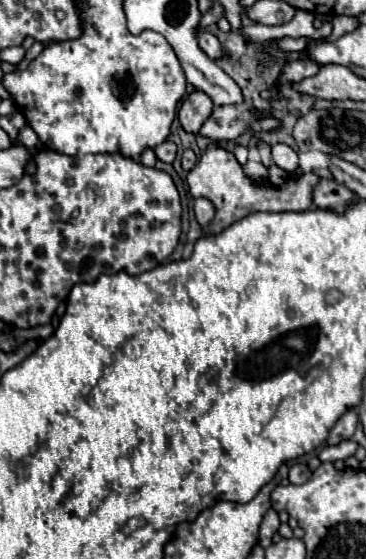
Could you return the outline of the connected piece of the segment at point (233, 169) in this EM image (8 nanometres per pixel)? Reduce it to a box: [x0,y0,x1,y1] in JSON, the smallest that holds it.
[187,143,319,233]

